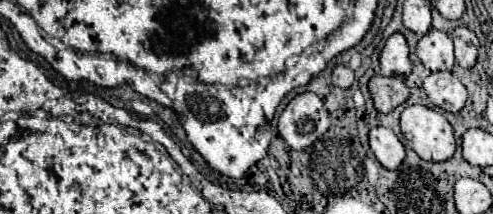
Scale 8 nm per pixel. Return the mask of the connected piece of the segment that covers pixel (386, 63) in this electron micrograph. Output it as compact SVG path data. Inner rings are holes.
M391 34L379 54L381 74L385 76L403 76L407 78L413 70L409 60L409 46L403 34Z

